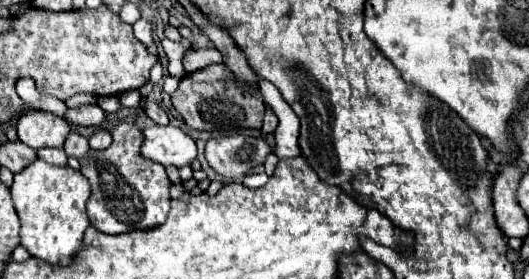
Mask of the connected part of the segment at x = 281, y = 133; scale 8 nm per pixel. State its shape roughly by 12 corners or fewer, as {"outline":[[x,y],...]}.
{"outline":[[258,78],[266,106],[280,120],[276,150],[282,160],[302,156],[298,116],[272,82]]}

